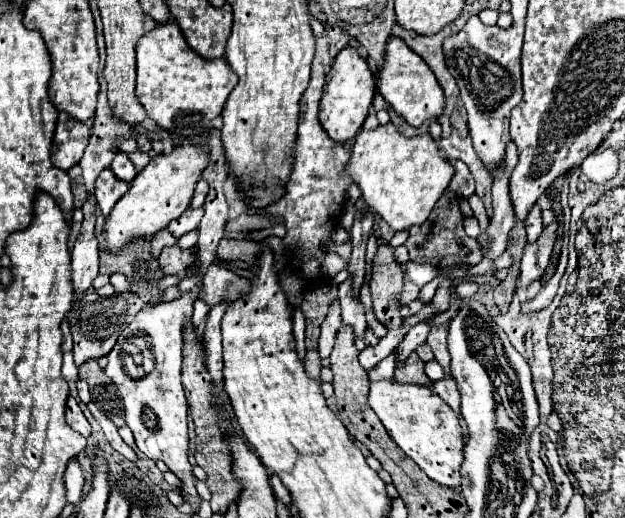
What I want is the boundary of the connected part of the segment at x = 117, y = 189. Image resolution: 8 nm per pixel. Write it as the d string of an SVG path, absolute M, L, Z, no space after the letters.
M108 168L98 176L94 194L98 200L98 208L102 210L104 216L110 214L110 210L126 194L126 190L128 190L128 182L118 182Z

